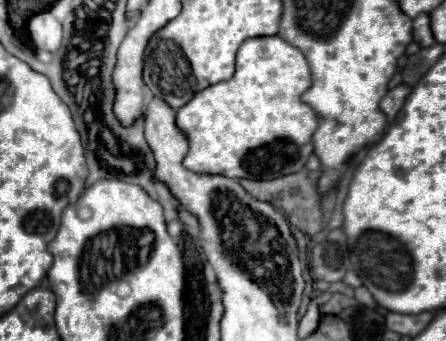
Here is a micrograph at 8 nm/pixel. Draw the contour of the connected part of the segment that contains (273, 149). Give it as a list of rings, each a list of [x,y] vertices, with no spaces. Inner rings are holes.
[[[280,36],[248,38],[236,54],[236,72],[230,80],[198,92],[176,114],[176,124],[190,140],[184,166],[200,174],[222,174],[230,178],[270,180],[300,172],[312,154],[312,134],[318,128],[316,112],[302,102],[302,94],[312,86],[312,76],[304,54]]]

